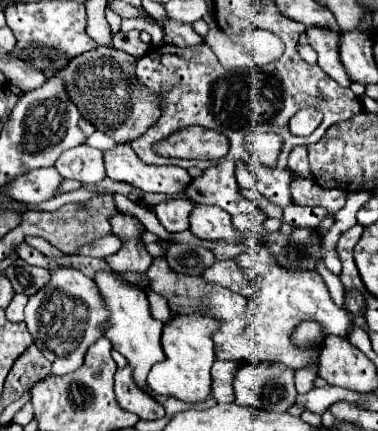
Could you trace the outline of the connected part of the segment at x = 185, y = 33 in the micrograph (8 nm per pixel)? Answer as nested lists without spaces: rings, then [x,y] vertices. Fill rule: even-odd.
[[[164,18],[164,20],[156,20],[156,24],[162,26],[164,30],[164,42],[166,44],[174,44],[174,46],[180,46],[180,48],[186,48],[186,46],[198,46],[202,44],[204,40],[194,32],[192,24],[184,24],[184,22],[178,22],[174,18]]]

